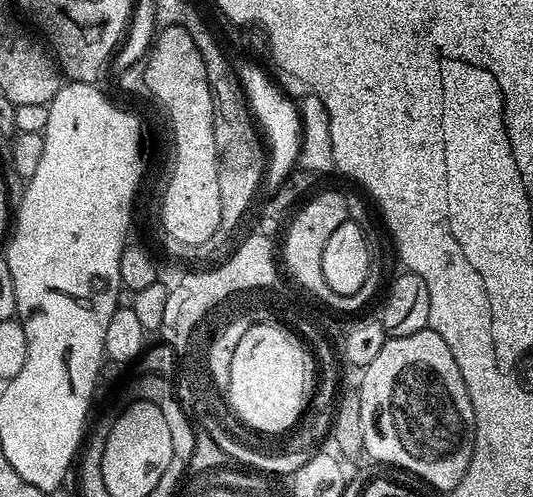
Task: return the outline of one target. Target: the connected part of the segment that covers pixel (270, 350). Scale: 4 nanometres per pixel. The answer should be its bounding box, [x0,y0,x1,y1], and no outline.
[228,322,312,434]

